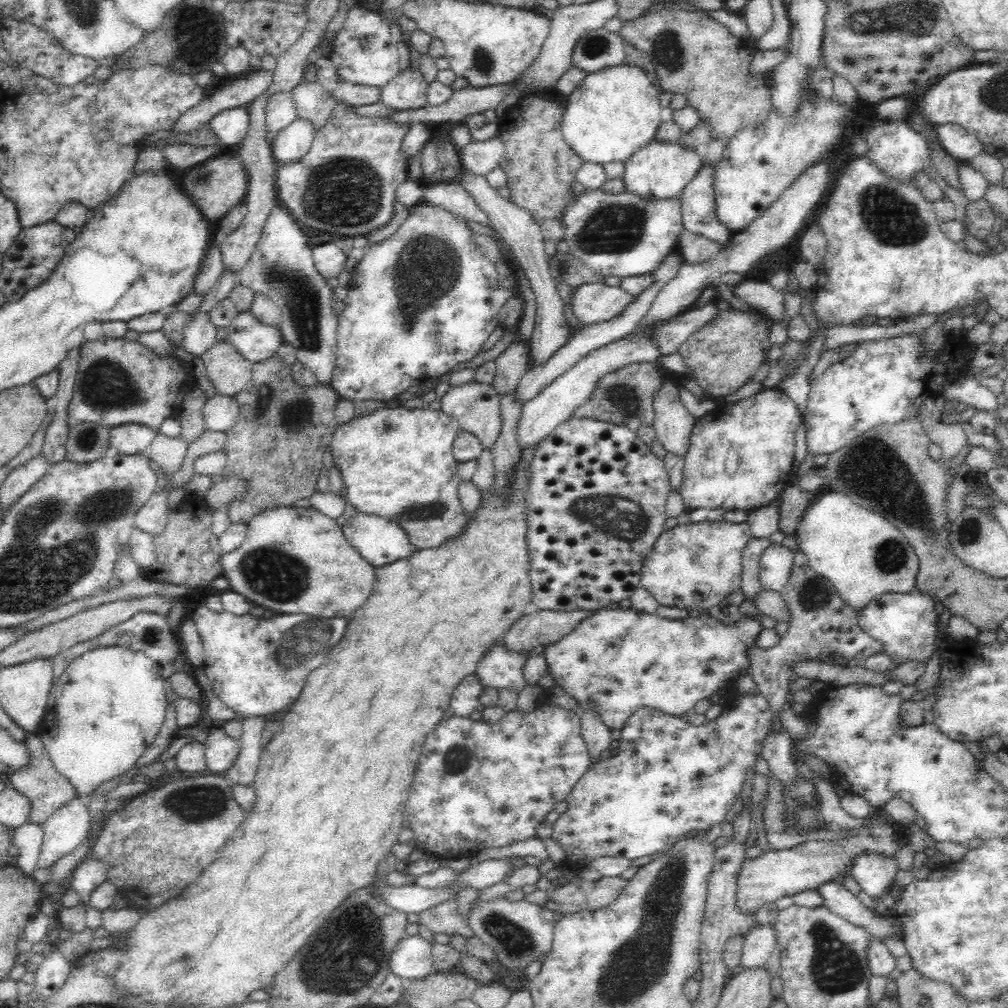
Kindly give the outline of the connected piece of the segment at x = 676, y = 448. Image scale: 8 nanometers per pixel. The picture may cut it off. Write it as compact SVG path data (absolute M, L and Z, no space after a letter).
M672 379L662 383L654 399L653 429L667 453L684 459L698 418L690 415L678 399L679 387Z

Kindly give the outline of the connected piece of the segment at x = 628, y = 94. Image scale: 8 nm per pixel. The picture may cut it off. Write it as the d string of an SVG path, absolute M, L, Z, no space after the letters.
M616 65L587 73L582 84L568 95L561 134L582 162L605 165L625 162L655 140L660 121L659 92L644 69Z

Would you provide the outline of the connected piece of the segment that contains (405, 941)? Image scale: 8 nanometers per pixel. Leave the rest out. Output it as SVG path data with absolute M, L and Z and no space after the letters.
M405 935L402 940L397 942L397 945L394 947L394 951L389 959L389 969L391 973L394 973L396 976L399 976L406 984L414 982L415 980L423 979L425 976L428 976L433 971L433 957L431 949L433 944L429 941L426 941L420 935Z

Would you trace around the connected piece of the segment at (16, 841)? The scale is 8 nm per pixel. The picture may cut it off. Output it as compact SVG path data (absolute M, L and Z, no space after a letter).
M26 822L13 829L11 842L17 848L16 866L24 874L32 875L38 868L40 849L43 843L43 828Z

